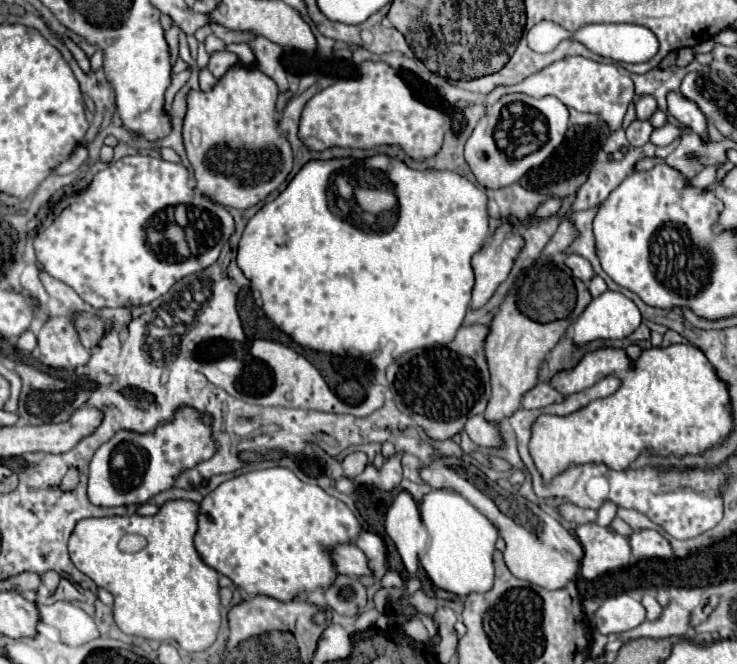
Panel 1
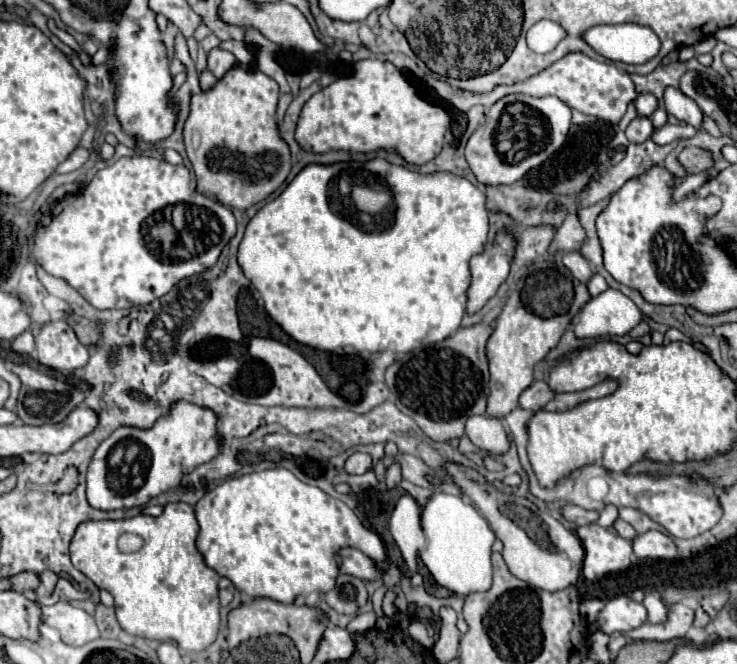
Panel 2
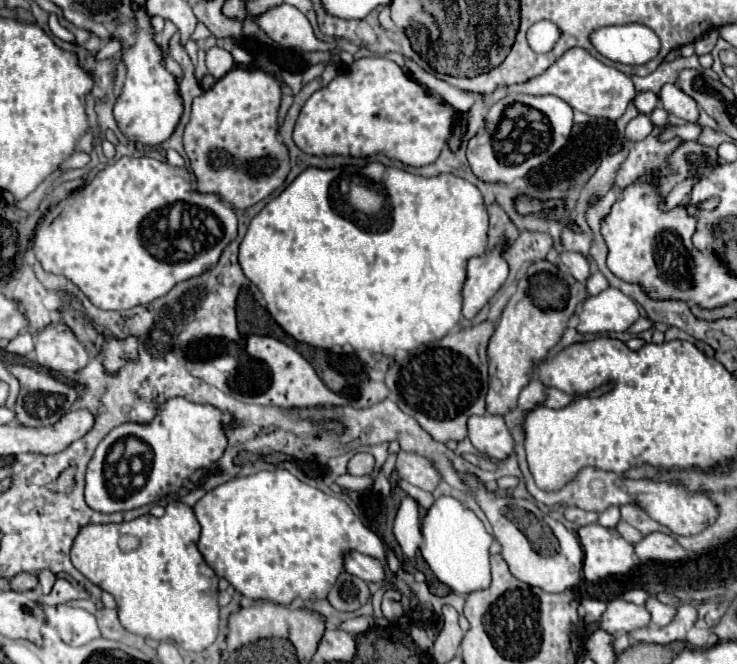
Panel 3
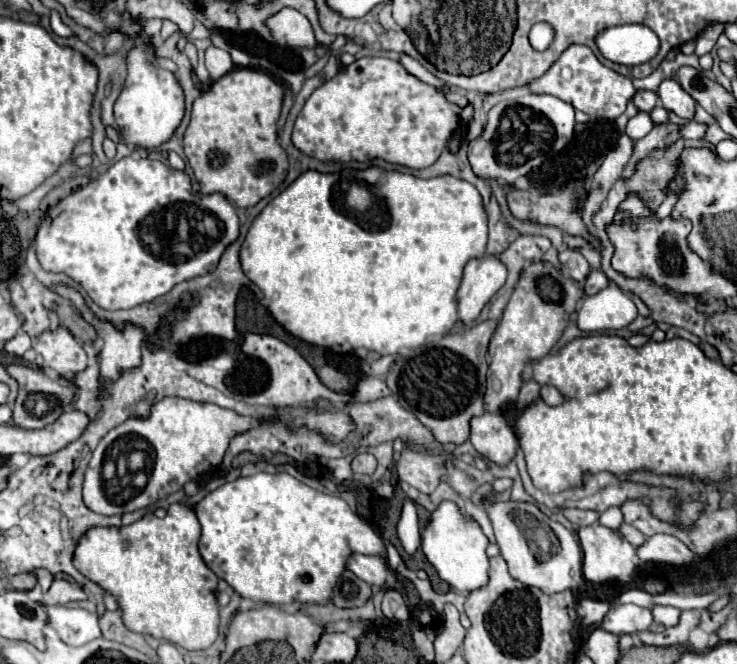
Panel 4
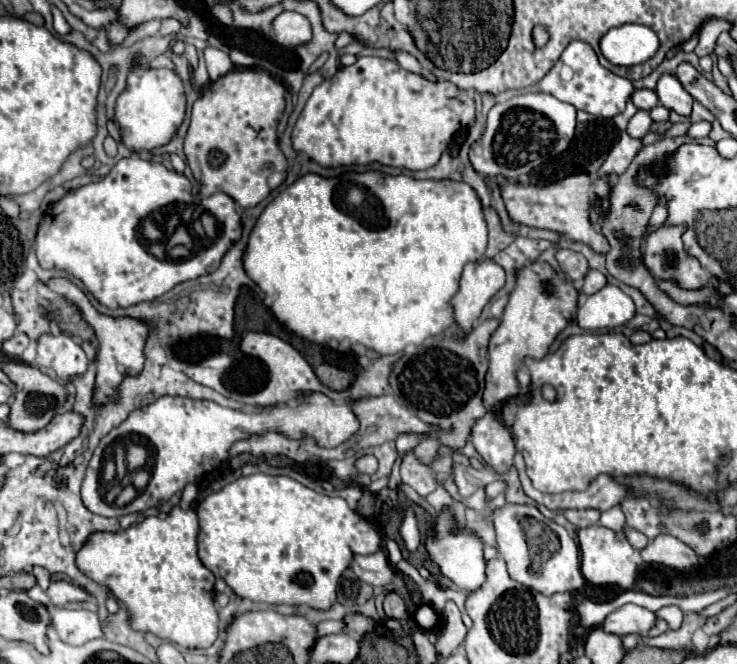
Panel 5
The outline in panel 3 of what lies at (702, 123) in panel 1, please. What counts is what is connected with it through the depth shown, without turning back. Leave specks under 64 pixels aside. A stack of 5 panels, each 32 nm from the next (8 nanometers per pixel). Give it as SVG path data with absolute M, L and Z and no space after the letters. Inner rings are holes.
M664 84L660 96L662 96L662 106L668 112L672 112L674 116L686 122L698 124L698 116L700 116L698 104L688 94L684 94L676 84Z

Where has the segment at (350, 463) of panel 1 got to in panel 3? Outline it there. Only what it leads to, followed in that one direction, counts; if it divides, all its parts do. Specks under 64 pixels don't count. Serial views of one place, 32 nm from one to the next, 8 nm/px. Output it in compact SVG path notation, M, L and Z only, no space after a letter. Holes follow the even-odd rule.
M366 452L356 454L356 476L372 474L372 472L374 472L374 458L372 458L372 454L366 454Z

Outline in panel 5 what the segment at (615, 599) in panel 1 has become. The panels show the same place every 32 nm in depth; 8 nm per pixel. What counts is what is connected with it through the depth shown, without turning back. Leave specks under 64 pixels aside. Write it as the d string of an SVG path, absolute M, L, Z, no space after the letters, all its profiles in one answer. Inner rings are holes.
M624 604L622 608L618 608L606 616L602 628L610 634L626 636L626 634L644 634L654 624L656 624L654 612L650 612L642 606L636 606L636 604Z

